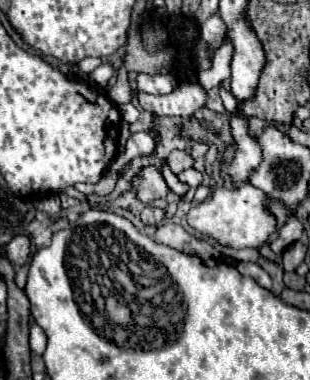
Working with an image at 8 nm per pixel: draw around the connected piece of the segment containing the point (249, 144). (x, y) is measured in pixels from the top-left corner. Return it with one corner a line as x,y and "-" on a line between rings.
239,112
233,116
231,128
233,128
233,138
237,142
237,154
231,160
229,168
231,168
235,186
243,186
249,172
253,168
257,168
259,162
261,162
261,148
255,142
255,138
251,138
247,134
247,120

